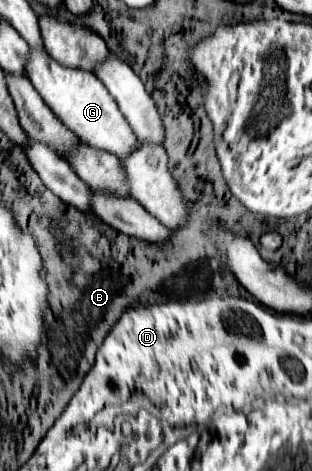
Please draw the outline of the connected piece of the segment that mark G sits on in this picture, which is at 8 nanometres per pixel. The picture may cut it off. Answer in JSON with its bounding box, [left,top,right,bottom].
[27,49,139,161]

